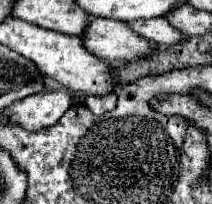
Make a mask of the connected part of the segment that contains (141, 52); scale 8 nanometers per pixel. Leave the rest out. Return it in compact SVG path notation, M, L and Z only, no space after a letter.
M94 19L82 39L92 55L108 63L150 59L154 51L148 39L134 33L128 23L116 19Z

